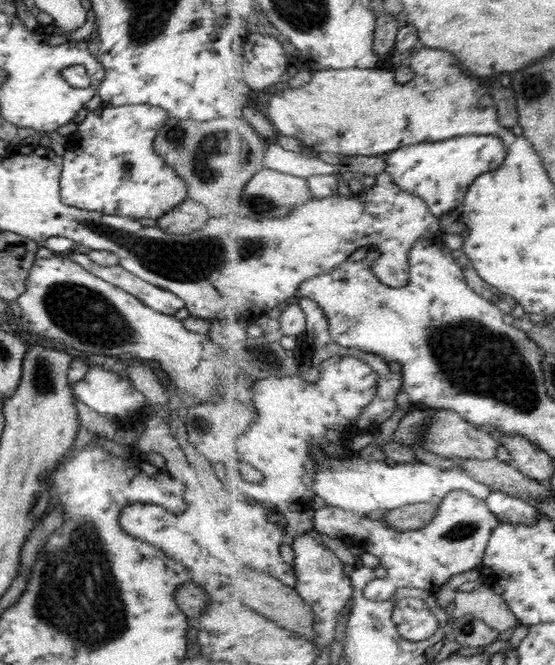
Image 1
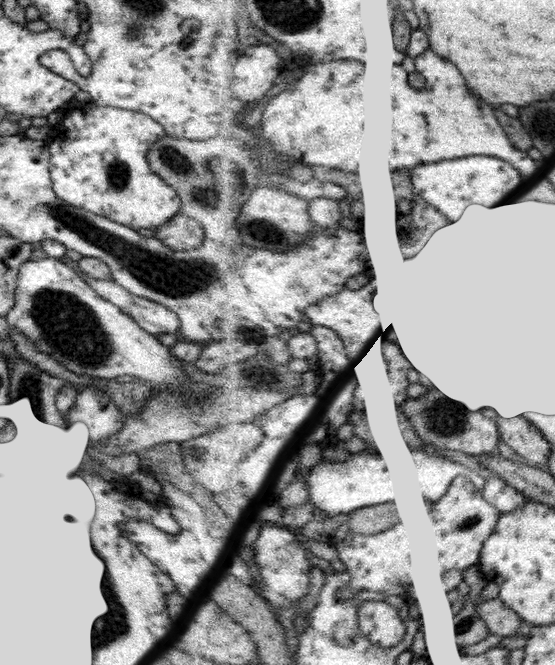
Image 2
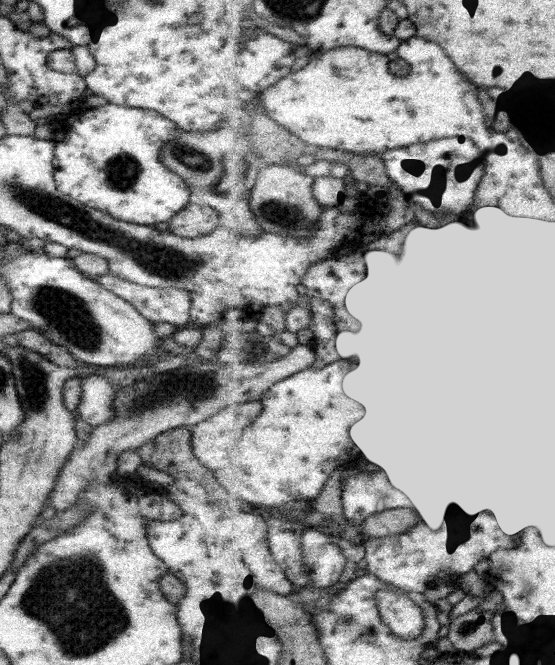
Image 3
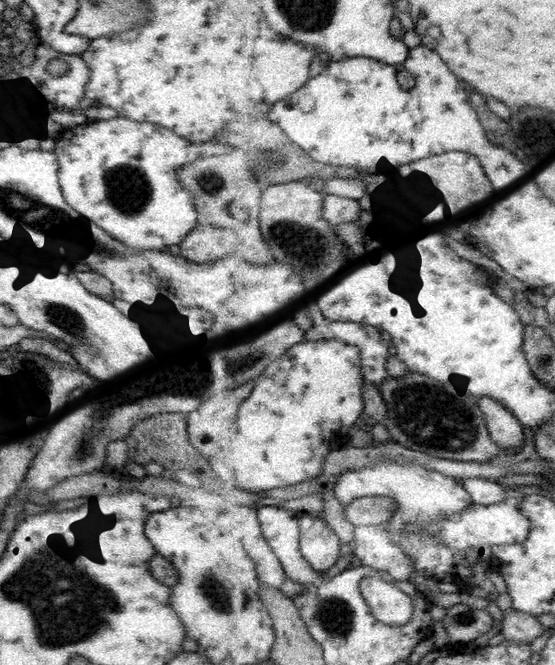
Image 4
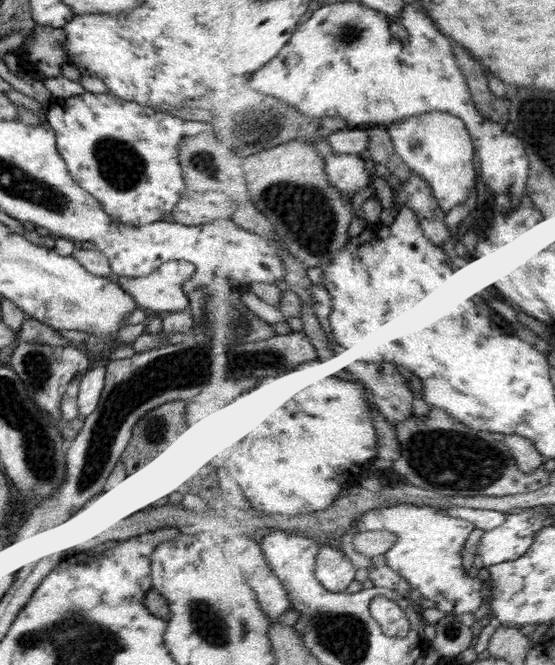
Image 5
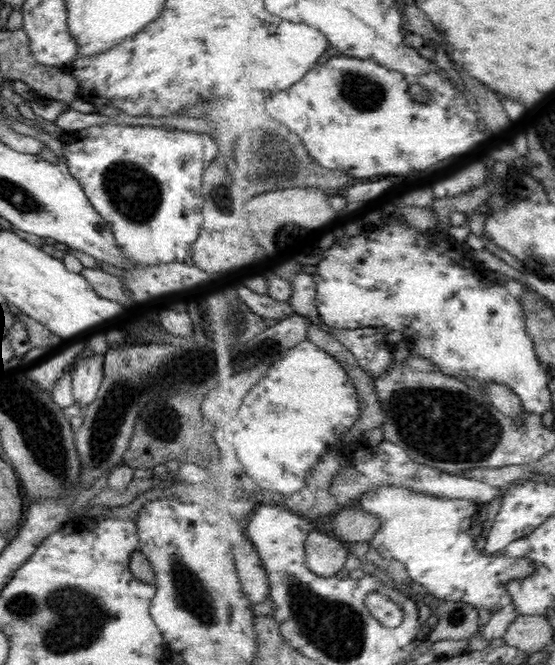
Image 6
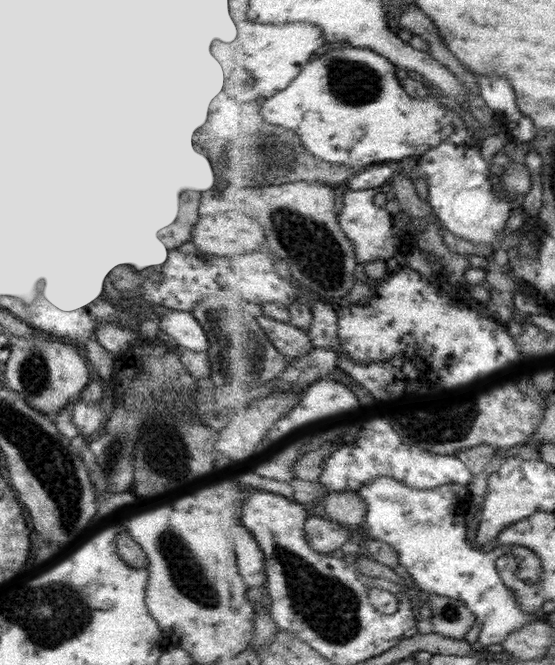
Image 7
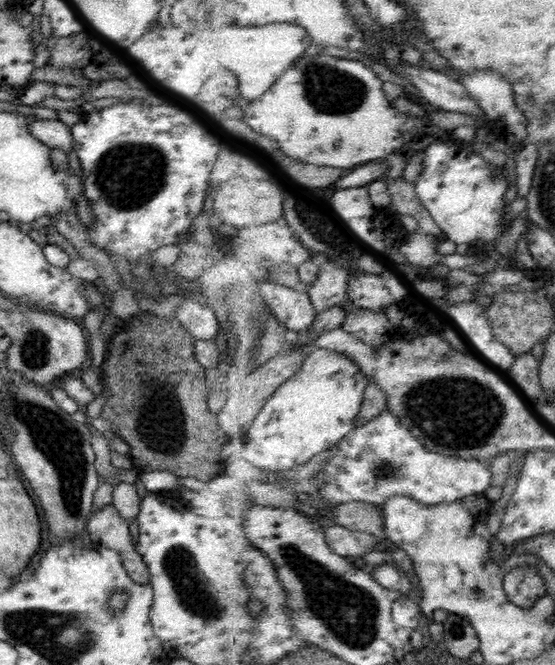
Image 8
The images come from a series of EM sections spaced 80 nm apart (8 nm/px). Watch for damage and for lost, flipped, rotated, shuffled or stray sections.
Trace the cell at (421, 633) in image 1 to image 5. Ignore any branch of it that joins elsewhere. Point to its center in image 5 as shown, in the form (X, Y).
(394, 621)

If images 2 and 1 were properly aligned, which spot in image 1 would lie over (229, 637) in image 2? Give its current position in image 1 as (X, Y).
(275, 645)

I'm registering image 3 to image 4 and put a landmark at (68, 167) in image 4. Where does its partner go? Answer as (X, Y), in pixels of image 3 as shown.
(65, 154)

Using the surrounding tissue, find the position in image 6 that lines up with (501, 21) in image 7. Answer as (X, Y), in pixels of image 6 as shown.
(516, 33)

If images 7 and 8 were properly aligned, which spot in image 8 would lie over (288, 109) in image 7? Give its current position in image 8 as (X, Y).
(266, 115)

